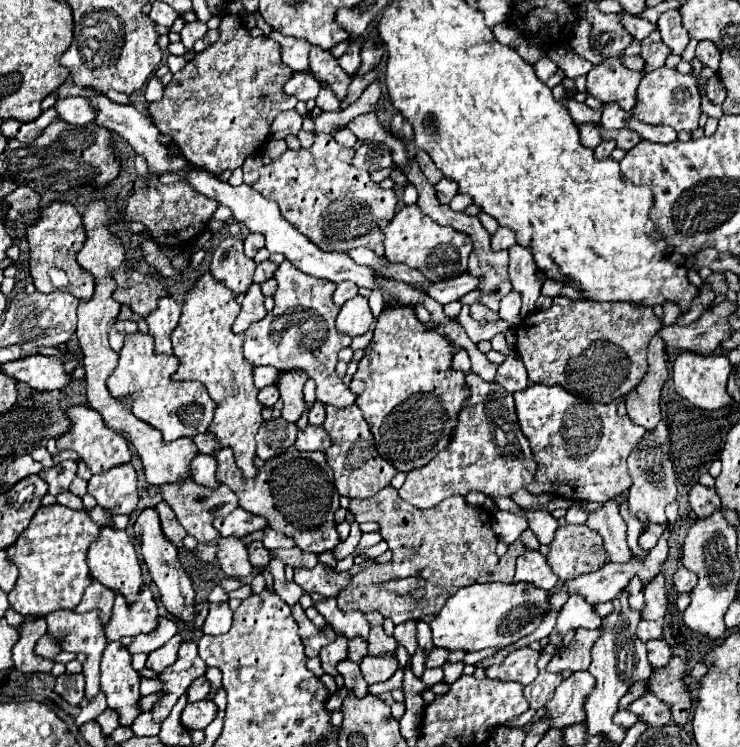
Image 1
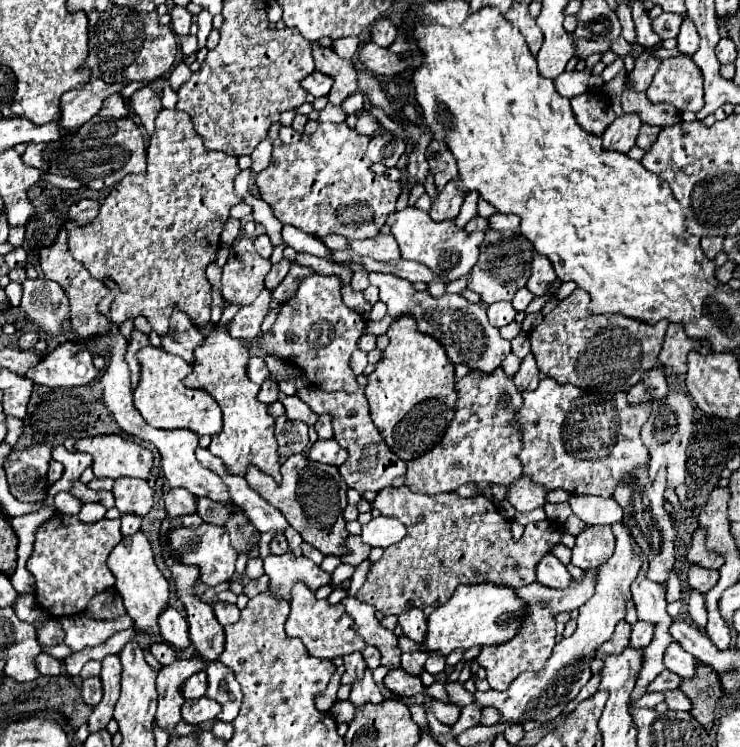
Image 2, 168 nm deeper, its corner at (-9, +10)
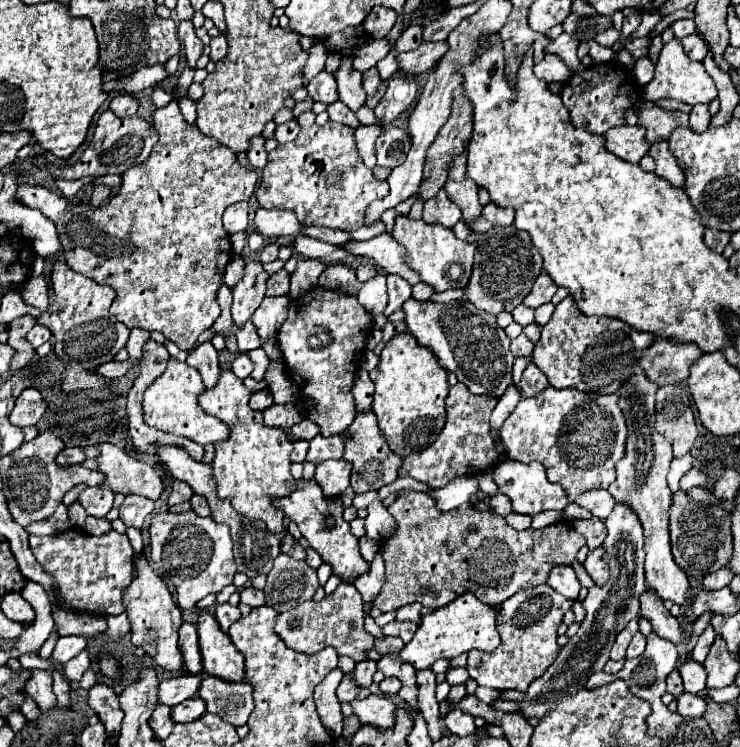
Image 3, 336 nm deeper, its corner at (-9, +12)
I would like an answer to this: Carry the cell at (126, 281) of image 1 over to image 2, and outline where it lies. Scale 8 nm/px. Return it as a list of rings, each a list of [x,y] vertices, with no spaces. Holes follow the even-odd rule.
[[[161,110],[155,120],[155,134],[147,148],[147,170],[143,174],[125,176],[109,192],[93,222],[85,226],[67,226],[69,250],[73,258],[81,262],[93,278],[113,278],[121,288],[121,294],[111,306],[111,320],[115,324],[141,314],[149,320],[157,334],[165,334],[169,330],[169,318],[175,306],[189,314],[195,326],[205,326],[209,322],[211,284],[205,276],[205,268],[215,260],[219,234],[229,218],[231,206],[241,202],[241,198],[237,198],[233,192],[233,180],[237,174],[237,158],[207,150],[185,112]]]

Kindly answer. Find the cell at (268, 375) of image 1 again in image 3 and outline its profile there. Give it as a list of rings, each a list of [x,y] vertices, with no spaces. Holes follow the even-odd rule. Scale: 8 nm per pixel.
[[[241,354],[241,356],[237,356],[233,362],[231,362],[231,372],[235,372],[235,376],[237,378],[247,378],[249,374],[251,374],[251,370],[253,370],[253,362],[245,356],[245,354]]]

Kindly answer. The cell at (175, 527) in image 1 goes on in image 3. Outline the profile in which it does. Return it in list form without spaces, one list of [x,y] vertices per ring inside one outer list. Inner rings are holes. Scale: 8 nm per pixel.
[[[179,480],[173,482],[171,486],[171,496],[169,496],[169,506],[175,506],[175,504],[181,504],[181,502],[189,502],[193,496],[189,484],[183,484]]]

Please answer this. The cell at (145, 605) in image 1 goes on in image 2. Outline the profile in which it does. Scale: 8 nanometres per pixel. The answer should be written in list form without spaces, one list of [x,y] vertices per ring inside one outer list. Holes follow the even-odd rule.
[[[167,606],[163,614],[159,614],[159,634],[163,640],[175,648],[187,648],[189,646],[189,626],[181,612]]]

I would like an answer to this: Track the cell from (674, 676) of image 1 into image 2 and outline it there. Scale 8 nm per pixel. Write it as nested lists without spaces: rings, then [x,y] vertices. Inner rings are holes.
[[[697,662],[695,676],[681,680],[679,690],[683,690],[687,698],[691,698],[693,708],[689,710],[689,714],[705,728],[711,728],[719,714],[719,708],[715,708],[721,696],[719,674],[711,670],[711,666],[703,666],[701,662]]]

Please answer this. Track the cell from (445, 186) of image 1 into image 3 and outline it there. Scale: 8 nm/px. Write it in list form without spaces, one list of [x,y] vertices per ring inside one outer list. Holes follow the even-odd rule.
[[[441,190],[435,198],[425,200],[423,204],[423,220],[427,224],[439,224],[445,228],[453,228],[461,220],[459,206],[453,204],[447,194]]]

